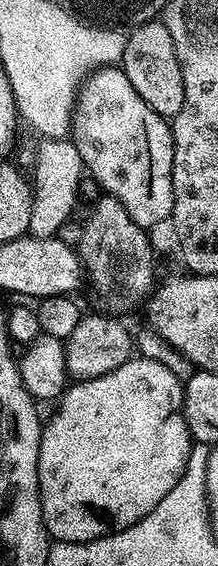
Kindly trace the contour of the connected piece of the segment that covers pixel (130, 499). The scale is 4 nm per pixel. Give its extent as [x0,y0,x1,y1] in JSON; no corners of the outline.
[37,357,191,543]

